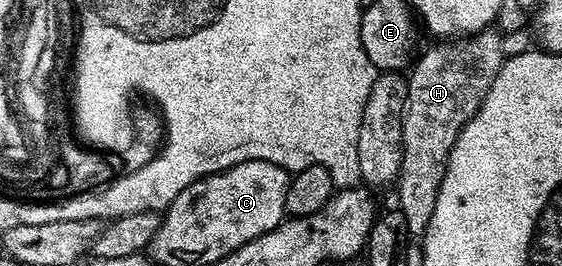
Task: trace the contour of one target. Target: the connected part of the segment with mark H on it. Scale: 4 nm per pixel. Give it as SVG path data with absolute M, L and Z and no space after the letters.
M485 29L459 41L440 41L411 64L402 117L404 152L400 178L394 184L394 192L400 198L398 210L406 217L409 236L423 236L430 225L450 149L454 149L454 141L458 141L458 133L462 133L470 117L478 113L490 85L494 85L494 77L498 77L498 69L502 69L505 55L501 36L496 29Z

